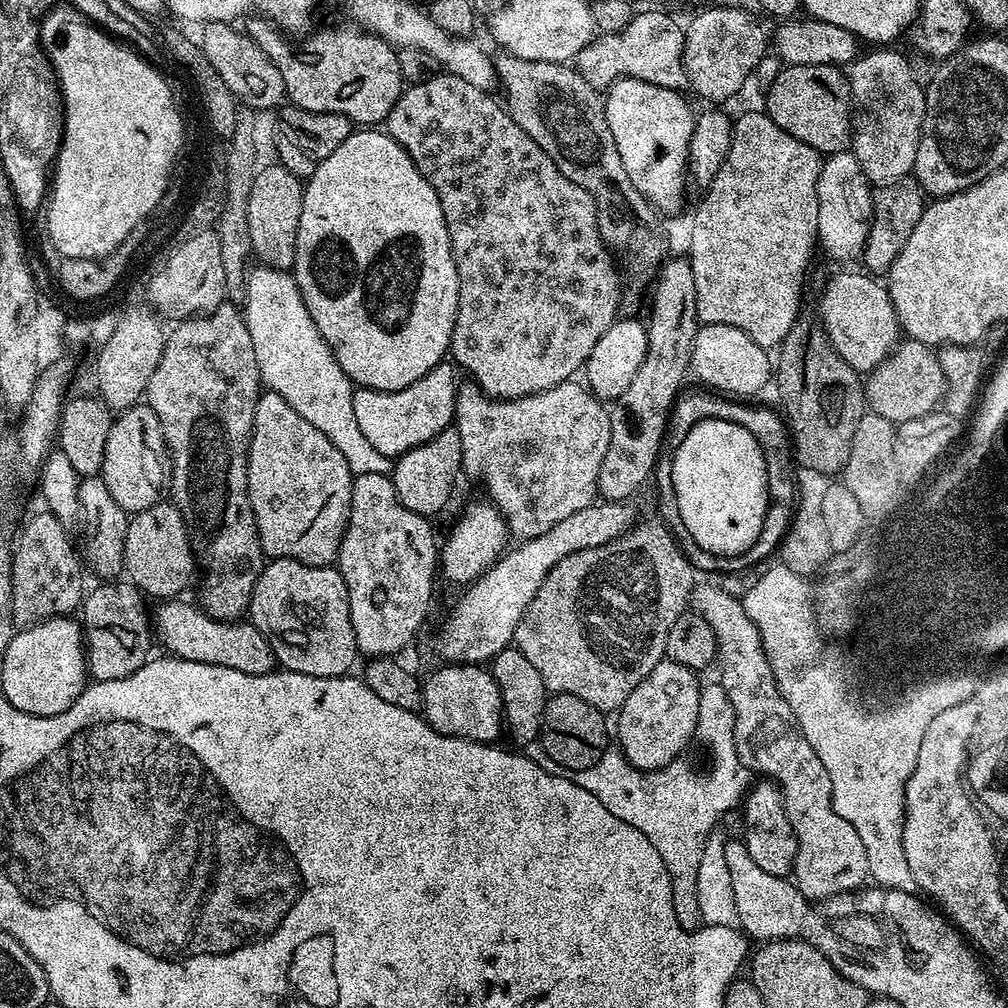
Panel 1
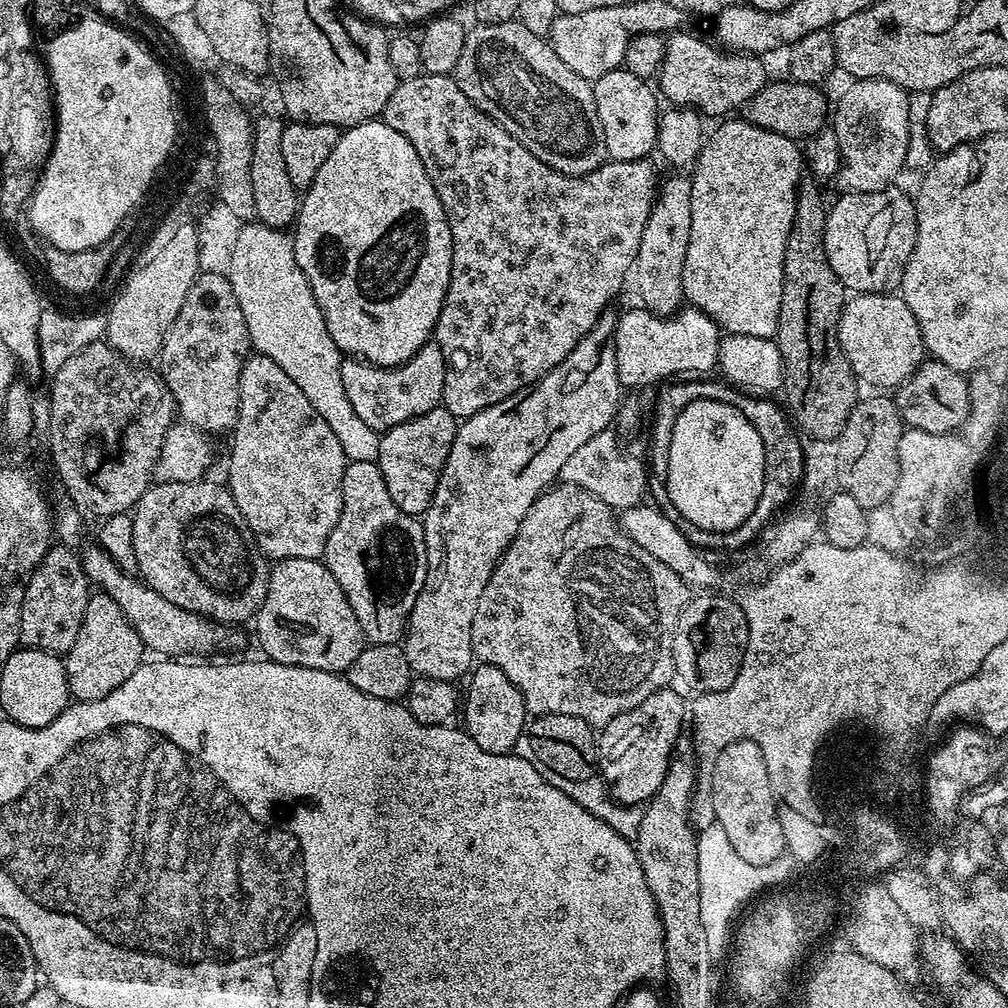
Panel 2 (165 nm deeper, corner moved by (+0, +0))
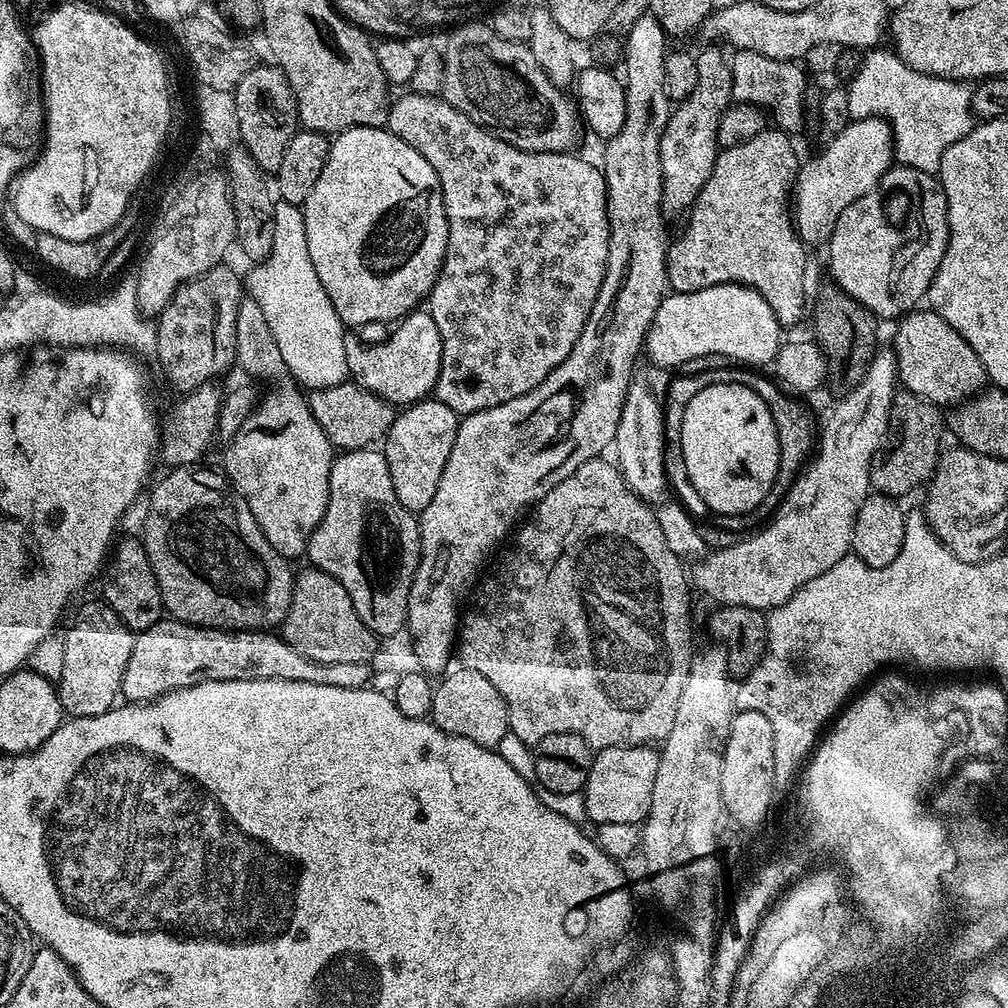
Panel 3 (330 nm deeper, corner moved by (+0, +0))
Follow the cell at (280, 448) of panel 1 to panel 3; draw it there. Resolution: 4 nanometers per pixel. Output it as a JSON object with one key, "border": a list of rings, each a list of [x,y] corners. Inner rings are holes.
{"border":[[[250,298],[241,300],[238,306],[236,364],[260,380],[277,384],[261,400],[259,397],[238,434],[227,441],[222,471],[236,495],[250,506],[254,522],[258,522],[266,542],[274,546],[278,555],[303,557],[308,551],[308,539],[326,514],[334,449],[326,430],[318,426],[305,393],[289,379],[278,342],[274,342],[258,302]]]}

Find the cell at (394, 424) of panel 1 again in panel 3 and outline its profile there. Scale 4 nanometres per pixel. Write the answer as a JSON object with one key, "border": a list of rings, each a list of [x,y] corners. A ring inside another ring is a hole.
{"border":[[[427,310],[408,313],[393,328],[396,329],[377,344],[363,344],[356,334],[345,335],[346,366],[349,377],[379,400],[407,406],[425,399],[436,387],[442,366],[442,334],[438,334],[438,326]]]}

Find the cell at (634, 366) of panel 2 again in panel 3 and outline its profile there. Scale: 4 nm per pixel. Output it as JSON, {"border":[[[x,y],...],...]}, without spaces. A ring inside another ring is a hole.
{"border":[[[719,284],[706,290],[693,292],[672,292],[665,295],[664,301],[652,319],[652,325],[644,336],[643,351],[660,368],[676,368],[679,364],[688,364],[691,360],[700,360],[703,356],[725,356],[725,361],[740,366],[771,365],[776,359],[776,351],[782,343],[782,325],[774,318],[770,304],[755,288],[745,288],[742,284]]]}

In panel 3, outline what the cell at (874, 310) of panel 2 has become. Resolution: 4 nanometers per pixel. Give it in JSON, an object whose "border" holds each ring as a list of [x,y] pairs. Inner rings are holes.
{"border":[[[913,310],[895,325],[896,375],[903,391],[913,392],[937,406],[955,406],[981,391],[986,377],[982,362],[974,350],[940,315],[931,310]]]}

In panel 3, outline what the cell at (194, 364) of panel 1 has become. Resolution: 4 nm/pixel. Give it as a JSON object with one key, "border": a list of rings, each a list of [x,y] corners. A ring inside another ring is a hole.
{"border":[[[219,263],[205,276],[183,284],[160,312],[156,360],[180,394],[213,383],[217,379],[215,376],[222,375],[228,367],[236,364],[238,306],[245,299],[246,288],[241,273],[239,276],[228,267],[227,263]]]}

